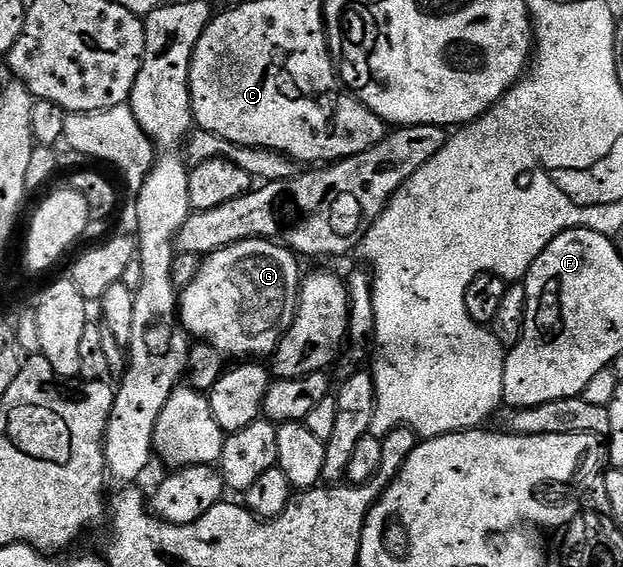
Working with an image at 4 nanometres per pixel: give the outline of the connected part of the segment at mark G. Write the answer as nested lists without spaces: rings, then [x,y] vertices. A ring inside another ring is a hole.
[[[251,237],[247,241],[238,241],[229,247],[219,249],[216,253],[206,254],[197,271],[197,279],[193,279],[193,283],[189,283],[189,287],[185,287],[179,295],[179,319],[183,322],[184,329],[196,342],[216,349],[219,356],[224,359],[230,359],[230,357],[239,357],[235,359],[263,359],[266,353],[267,356],[274,354],[276,347],[279,346],[279,341],[287,334],[289,327],[293,327],[295,316],[299,310],[299,287],[301,284],[299,264],[301,264],[300,258],[290,249],[286,249],[284,245],[273,241],[265,241],[262,237]]]

